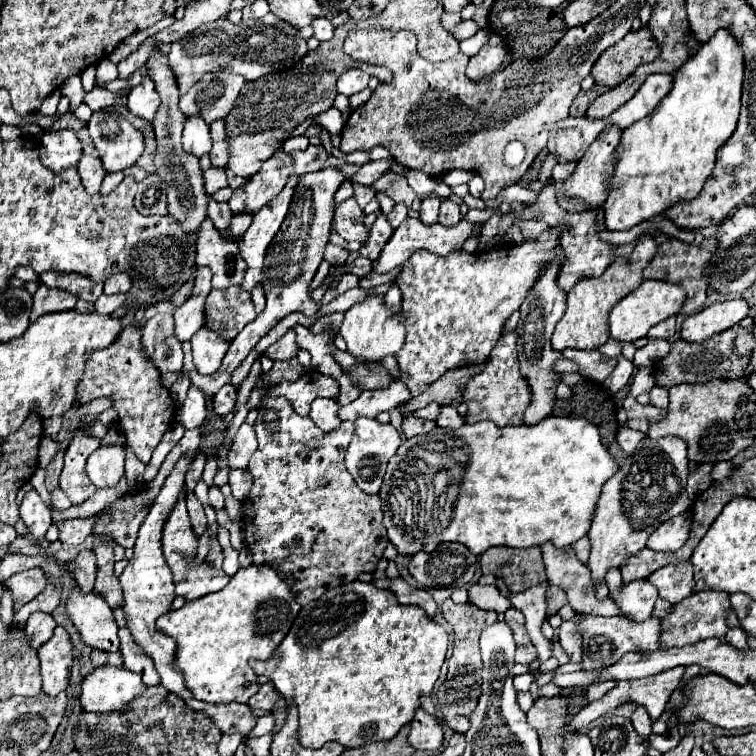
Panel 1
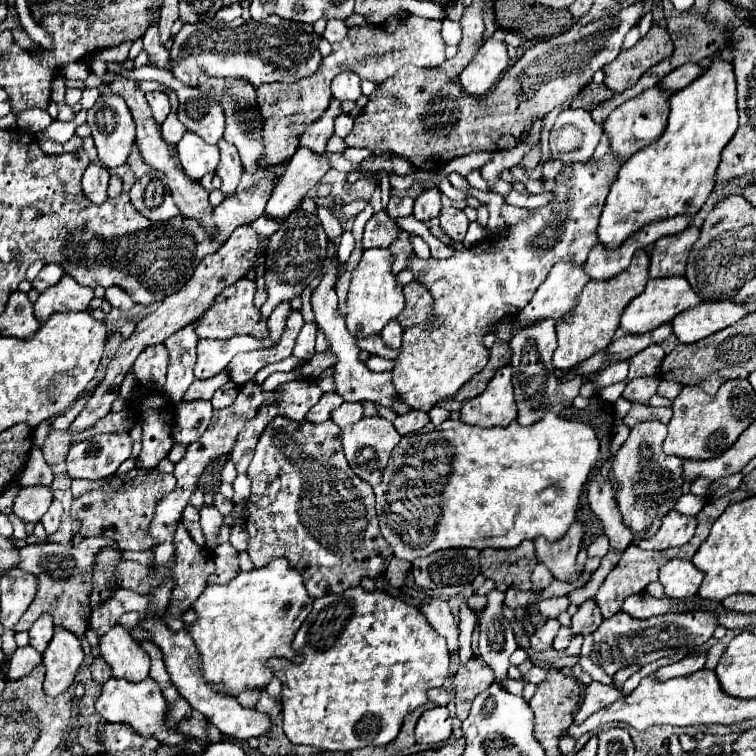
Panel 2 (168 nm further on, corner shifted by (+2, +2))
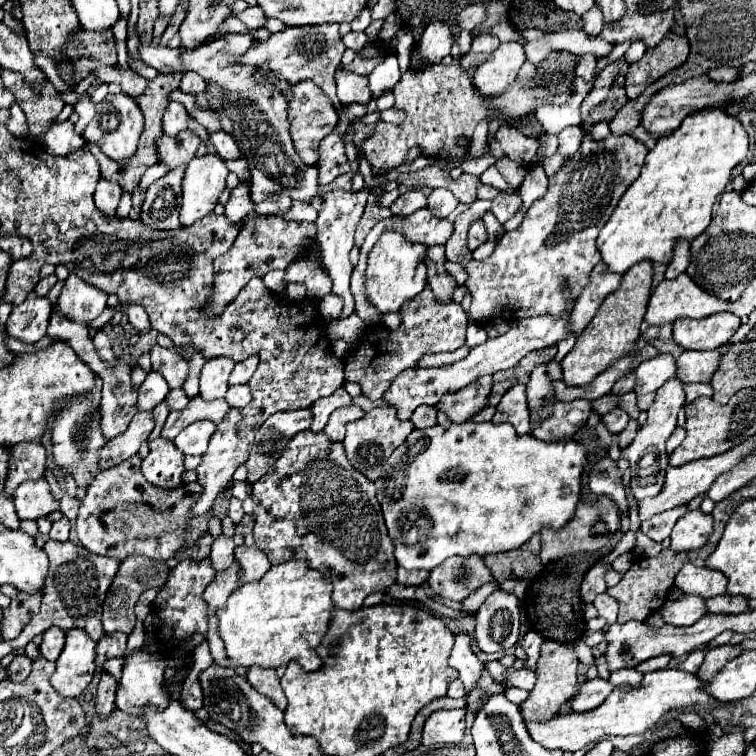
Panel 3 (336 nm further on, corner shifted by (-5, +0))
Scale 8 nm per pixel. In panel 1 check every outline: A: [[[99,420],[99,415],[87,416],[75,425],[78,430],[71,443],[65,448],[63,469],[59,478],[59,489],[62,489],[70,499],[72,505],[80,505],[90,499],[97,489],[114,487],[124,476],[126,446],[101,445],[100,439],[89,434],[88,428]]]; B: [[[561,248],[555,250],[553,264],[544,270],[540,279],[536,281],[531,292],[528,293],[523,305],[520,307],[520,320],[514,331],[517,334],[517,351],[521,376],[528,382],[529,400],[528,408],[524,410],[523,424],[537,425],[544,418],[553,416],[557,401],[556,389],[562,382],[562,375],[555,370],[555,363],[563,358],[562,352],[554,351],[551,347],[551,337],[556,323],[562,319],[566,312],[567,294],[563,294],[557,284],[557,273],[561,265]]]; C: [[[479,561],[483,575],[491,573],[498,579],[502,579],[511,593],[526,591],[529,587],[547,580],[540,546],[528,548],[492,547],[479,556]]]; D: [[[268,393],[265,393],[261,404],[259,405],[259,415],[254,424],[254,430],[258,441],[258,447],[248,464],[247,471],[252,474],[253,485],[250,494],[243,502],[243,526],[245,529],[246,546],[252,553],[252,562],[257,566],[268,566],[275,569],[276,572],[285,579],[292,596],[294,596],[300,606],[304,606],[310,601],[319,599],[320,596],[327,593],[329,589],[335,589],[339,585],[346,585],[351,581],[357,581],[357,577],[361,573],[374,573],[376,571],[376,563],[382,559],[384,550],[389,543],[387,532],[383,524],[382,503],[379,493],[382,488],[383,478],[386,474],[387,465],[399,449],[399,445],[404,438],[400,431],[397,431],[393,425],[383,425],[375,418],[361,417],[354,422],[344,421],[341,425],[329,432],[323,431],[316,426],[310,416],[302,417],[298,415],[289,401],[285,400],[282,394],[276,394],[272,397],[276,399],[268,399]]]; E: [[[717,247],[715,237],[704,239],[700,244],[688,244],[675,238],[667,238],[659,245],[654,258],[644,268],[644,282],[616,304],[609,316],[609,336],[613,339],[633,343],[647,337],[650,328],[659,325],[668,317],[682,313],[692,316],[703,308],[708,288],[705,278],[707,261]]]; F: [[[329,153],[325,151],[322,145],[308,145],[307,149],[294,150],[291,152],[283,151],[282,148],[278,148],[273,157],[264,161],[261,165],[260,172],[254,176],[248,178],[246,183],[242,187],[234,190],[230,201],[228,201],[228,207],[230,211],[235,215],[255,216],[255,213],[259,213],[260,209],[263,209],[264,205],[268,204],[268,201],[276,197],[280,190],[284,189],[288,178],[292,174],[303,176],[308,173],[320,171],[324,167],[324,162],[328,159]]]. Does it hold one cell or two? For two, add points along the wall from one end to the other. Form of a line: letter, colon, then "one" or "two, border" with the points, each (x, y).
A: two, border (99, 445), (87, 457), (84, 466), (85, 474), (97, 488)
B: one
C: one
D: two, border (353, 422), (354, 428), (345, 450), (344, 463), (353, 480), (363, 490), (376, 494)
E: two, border (645, 280), (658, 279), (676, 282), (686, 294), (681, 312)
F: one

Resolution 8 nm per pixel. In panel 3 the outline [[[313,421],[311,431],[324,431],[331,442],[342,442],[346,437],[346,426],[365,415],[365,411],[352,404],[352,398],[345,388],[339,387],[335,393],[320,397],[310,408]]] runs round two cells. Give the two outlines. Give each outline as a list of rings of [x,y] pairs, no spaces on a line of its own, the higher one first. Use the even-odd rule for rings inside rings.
[[[343,386],[336,389],[335,393],[329,396],[320,397],[310,408],[313,416],[310,430],[316,433],[324,431],[329,416],[332,415],[336,409],[349,405],[352,405],[352,398]]]
[[[349,405],[336,409],[332,415],[329,416],[327,426],[324,433],[331,442],[342,442],[346,437],[346,426],[349,422],[357,421],[365,415],[365,411],[358,406]]]

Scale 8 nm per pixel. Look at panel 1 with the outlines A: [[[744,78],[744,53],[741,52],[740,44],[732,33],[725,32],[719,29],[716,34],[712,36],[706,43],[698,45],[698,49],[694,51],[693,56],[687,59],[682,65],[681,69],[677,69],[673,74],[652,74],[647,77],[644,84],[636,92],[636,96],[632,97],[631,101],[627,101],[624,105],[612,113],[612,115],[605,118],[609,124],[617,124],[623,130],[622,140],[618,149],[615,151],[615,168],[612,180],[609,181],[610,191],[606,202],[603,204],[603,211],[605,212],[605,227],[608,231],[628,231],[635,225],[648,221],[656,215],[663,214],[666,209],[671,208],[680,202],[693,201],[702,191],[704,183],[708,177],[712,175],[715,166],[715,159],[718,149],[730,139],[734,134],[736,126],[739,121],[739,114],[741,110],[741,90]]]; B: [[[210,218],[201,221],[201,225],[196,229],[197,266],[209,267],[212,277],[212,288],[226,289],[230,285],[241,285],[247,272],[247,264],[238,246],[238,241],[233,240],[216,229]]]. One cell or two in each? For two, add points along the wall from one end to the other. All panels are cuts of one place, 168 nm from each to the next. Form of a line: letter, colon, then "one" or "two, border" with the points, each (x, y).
A: two, border (673, 74), (670, 91), (650, 112), (623, 130)
B: one

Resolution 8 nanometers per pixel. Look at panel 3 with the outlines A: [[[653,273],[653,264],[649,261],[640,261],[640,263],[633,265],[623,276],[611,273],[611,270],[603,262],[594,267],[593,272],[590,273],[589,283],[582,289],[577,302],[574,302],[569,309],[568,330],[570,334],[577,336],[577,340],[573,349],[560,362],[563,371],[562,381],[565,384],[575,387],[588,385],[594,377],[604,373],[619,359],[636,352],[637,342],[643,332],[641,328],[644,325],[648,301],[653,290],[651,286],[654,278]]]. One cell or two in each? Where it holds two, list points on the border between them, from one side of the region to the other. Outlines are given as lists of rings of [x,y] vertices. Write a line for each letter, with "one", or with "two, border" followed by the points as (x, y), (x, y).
A: two, border (622, 276), (614, 291), (602, 301), (586, 327), (577, 336)

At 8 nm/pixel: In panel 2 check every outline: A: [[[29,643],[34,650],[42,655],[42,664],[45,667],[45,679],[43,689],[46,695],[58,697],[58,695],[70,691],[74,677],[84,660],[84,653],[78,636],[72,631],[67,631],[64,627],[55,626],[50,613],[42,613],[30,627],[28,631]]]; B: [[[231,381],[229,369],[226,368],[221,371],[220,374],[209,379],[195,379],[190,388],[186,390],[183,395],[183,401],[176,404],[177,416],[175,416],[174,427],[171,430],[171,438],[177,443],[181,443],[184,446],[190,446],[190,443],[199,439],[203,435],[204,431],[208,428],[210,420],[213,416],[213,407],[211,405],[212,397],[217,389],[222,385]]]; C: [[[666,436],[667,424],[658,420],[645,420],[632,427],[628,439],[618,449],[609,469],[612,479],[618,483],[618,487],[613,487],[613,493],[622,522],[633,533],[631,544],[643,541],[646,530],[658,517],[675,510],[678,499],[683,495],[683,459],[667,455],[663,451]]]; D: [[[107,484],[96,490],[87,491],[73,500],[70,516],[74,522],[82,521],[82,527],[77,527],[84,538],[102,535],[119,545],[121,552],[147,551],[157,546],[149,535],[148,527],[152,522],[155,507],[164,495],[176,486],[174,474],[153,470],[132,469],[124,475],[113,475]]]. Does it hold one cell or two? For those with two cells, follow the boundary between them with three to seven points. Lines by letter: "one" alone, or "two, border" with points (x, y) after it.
A: two, border (55, 626), (50, 640), (43, 653)
B: two, border (183, 401), (194, 399), (210, 401)
C: one
D: one

